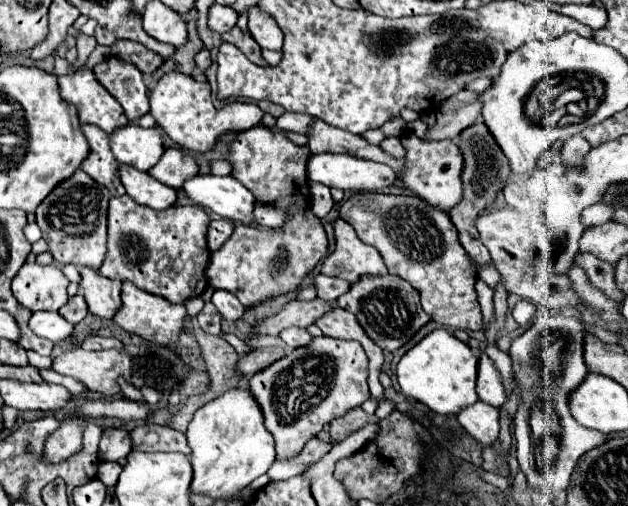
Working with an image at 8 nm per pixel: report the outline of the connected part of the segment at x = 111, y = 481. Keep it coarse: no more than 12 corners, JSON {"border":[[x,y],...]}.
{"border":[[101,463],[97,479],[115,486],[121,475],[119,463]]}

